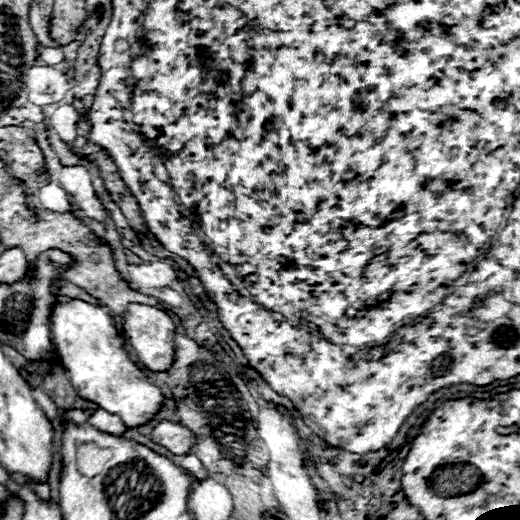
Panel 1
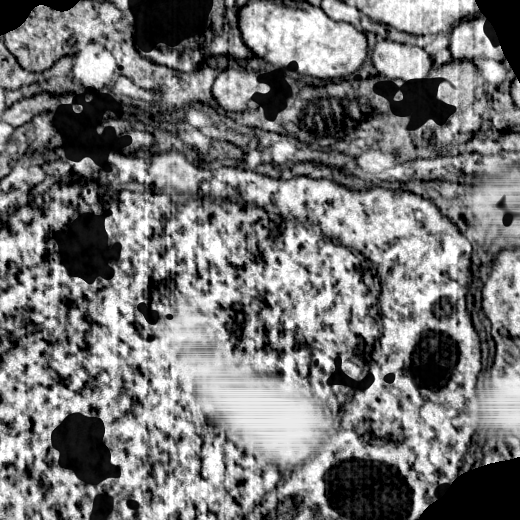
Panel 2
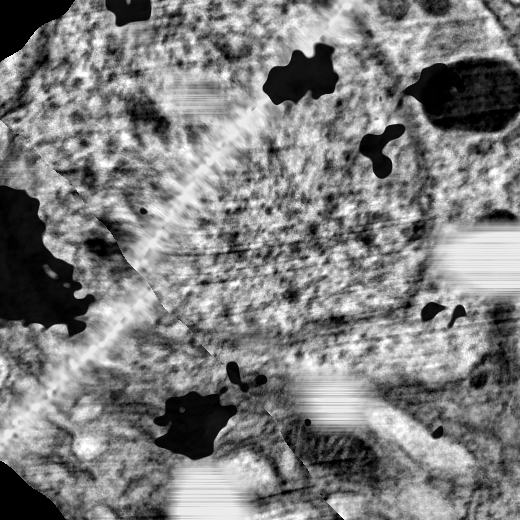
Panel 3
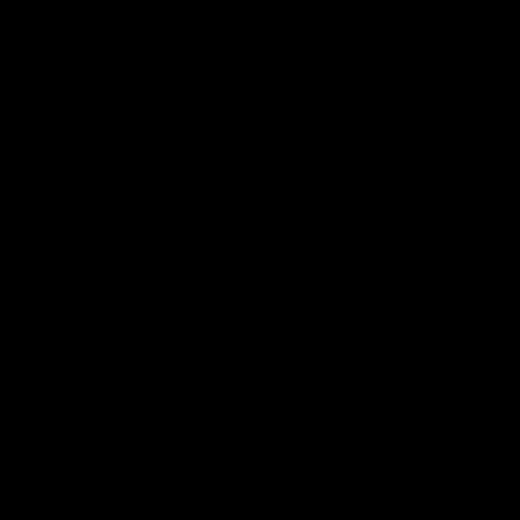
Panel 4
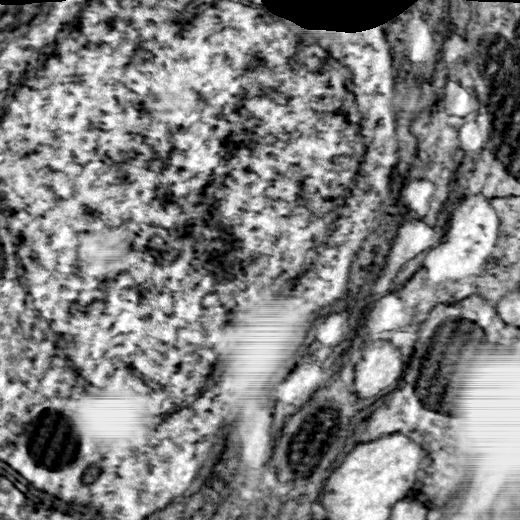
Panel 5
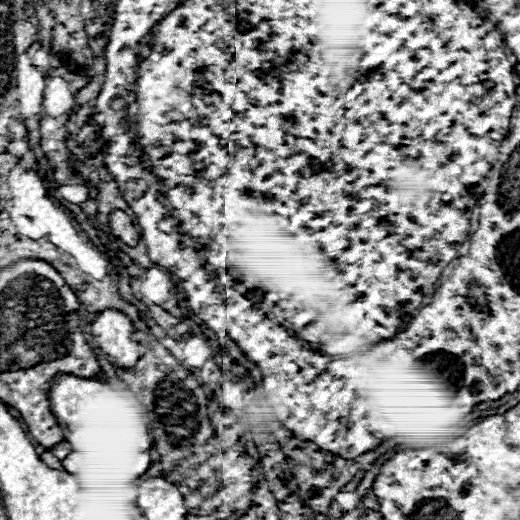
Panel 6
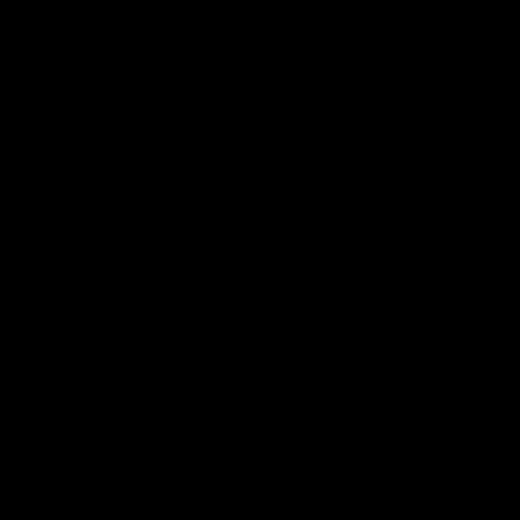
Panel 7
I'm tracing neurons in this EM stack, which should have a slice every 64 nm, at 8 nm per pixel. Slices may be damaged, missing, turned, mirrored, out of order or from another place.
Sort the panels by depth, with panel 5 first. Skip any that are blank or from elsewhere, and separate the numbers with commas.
5, 6, 2, 3, 1

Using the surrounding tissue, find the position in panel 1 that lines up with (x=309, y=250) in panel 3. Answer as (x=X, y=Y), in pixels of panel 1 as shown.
(x=336, y=241)

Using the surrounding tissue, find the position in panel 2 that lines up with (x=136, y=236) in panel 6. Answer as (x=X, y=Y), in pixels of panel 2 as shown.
(x=151, y=154)

